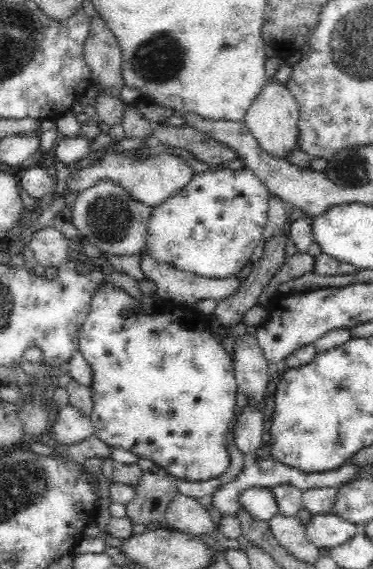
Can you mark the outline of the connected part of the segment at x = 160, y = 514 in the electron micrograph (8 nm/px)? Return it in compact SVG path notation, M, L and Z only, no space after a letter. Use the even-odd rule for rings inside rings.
M164 472L141 473L133 497L126 504L126 516L134 524L163 523L167 505L177 492L177 487Z

